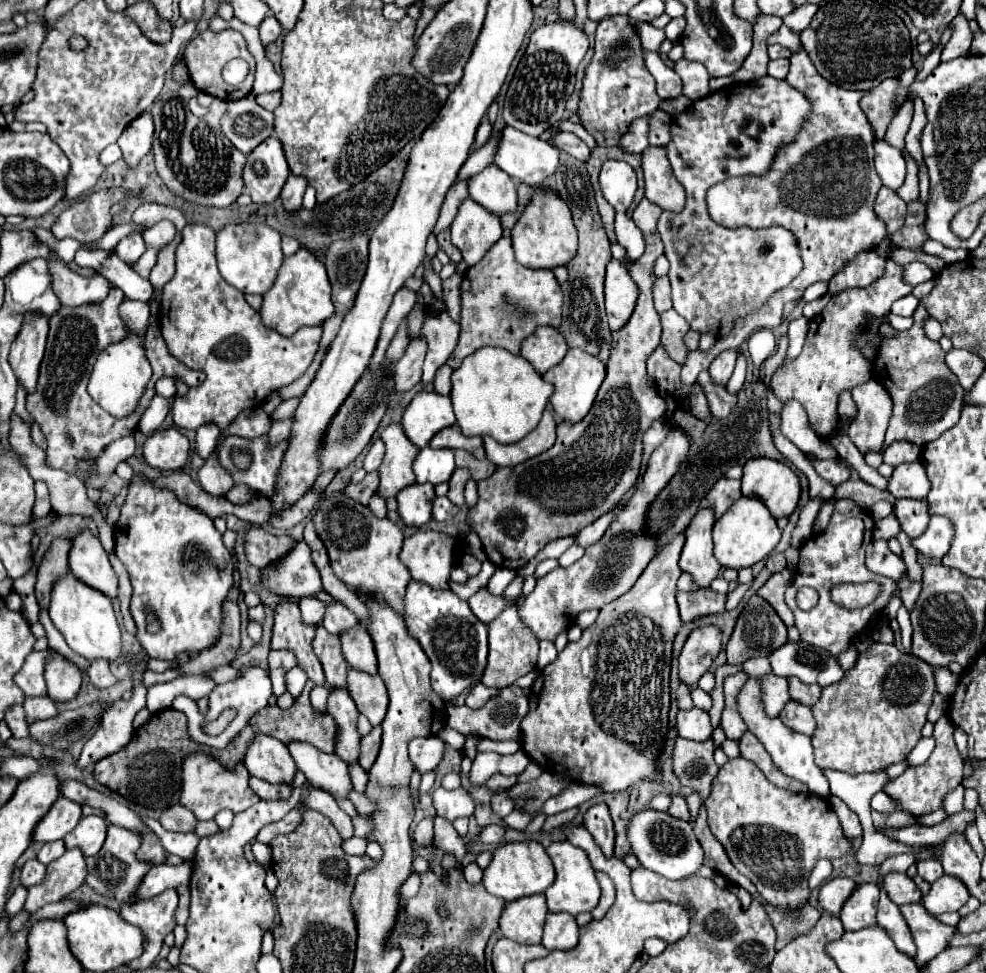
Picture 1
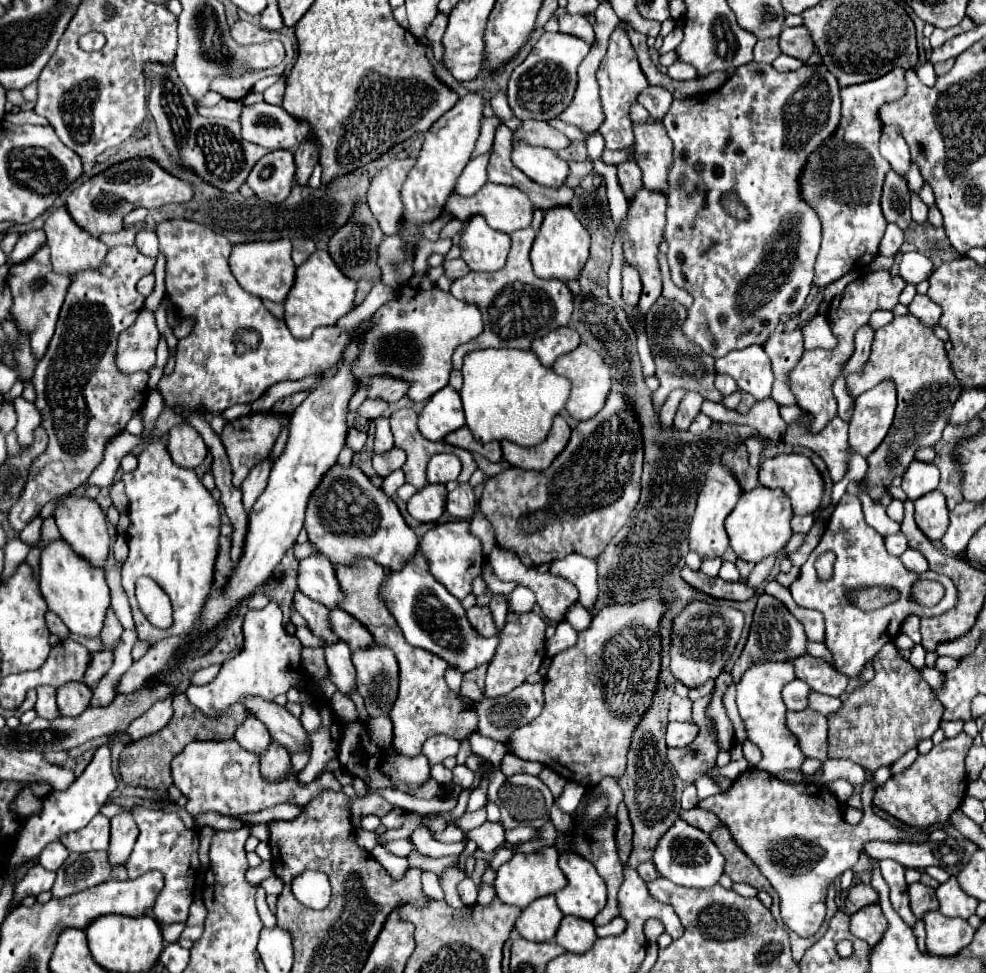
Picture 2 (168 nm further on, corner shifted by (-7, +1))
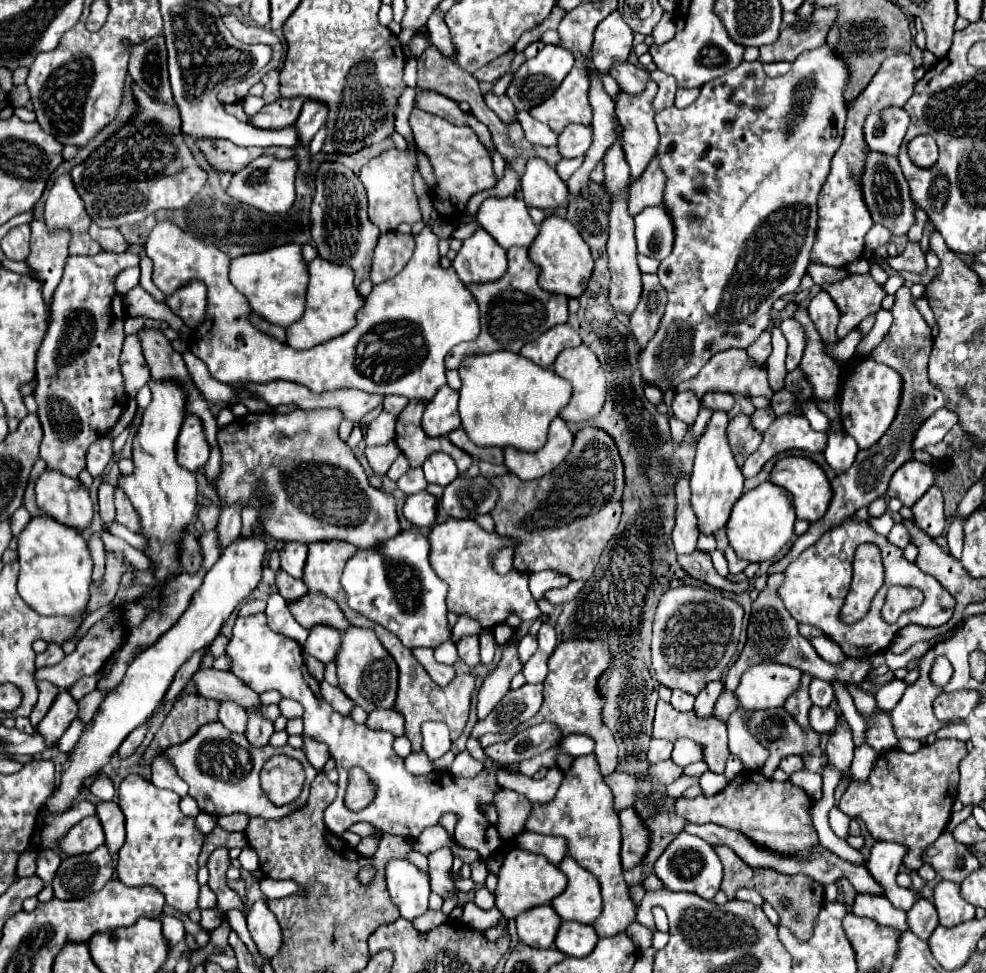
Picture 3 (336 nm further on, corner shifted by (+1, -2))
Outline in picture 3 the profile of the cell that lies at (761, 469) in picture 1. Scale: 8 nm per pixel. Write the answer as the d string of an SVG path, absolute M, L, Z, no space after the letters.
M783 457L775 463L769 481L793 495L797 519L817 521L827 511L831 485L815 461L807 457Z

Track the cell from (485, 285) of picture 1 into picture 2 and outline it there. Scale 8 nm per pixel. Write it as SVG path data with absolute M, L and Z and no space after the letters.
M525 228L511 234L511 252L505 268L497 272L469 272L451 284L451 294L459 300L473 302L481 308L485 330L467 344L461 344L453 354L453 368L461 368L463 356L477 348L521 348L529 350L535 338L549 334L555 328L567 326L573 314L573 294L565 282L543 280L533 274L529 250L535 240L535 230Z

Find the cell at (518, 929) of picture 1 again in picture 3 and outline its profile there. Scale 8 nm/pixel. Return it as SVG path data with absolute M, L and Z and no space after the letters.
M537 905L533 909L527 909L517 915L515 921L521 941L537 949L551 947L561 925L561 917L553 911L551 905Z

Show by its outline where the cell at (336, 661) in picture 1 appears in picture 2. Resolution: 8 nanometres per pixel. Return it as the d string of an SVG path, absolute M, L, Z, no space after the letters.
M295 590L295 594L293 594L293 606L307 620L307 626L311 628L311 632L315 636L325 638L327 644L333 644L333 642L339 640L331 632L331 628L329 628L329 620L327 620L329 610L325 610L325 606L321 606L321 602L313 602L311 598L305 598L305 594L301 594L299 590Z

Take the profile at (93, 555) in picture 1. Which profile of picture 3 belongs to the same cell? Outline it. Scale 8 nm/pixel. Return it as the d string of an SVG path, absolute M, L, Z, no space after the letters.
M43 471L35 483L37 505L61 525L85 531L93 523L93 503L89 491L71 477L57 471Z

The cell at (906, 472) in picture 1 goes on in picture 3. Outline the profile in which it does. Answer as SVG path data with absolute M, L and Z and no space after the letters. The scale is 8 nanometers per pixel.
M917 459L907 461L897 469L889 483L889 497L901 499L903 505L911 507L927 489L933 485L933 469L929 463L921 463Z

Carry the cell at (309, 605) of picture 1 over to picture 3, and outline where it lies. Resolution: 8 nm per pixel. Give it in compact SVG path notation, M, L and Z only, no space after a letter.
M303 653L303 661L305 661L309 673L311 673L317 681L321 681L321 679L323 679L323 671L325 671L325 667L323 667L315 657L311 657L309 653Z

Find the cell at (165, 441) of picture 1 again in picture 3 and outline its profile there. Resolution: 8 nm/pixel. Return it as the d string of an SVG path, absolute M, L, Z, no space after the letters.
M187 415L177 437L177 463L189 471L197 471L209 459L209 445L203 435L201 421Z

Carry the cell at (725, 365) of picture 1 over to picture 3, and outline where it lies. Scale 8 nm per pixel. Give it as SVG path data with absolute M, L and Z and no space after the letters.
M713 391L713 393L705 393L703 397L703 405L707 405L713 411L729 411L735 405L735 399L731 393L721 393L721 391Z

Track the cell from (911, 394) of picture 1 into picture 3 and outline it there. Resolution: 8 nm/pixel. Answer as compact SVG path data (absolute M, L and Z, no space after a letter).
M901 287L895 293L895 305L891 309L893 313L893 325L889 329L889 333L885 335L885 339L863 359L873 359L877 363L883 363L891 369L895 369L901 379L903 379L903 391L901 391L901 401L899 401L899 409L897 415L891 423L891 427L887 429L887 433L871 447L865 451L859 451L855 457L855 463L851 465L851 469L847 469L841 477L835 477L831 481L831 489L833 489L833 497L829 503L827 513L813 521L807 529L807 533L803 533L801 537L795 539L791 551L779 559L777 563L773 563L769 567L769 573L777 573L783 571L791 561L795 561L807 547L811 547L829 527L839 525L845 517L853 515L859 507L867 507L871 501L885 497L887 495L887 487L889 481L893 477L893 473L913 457L911 451L911 441L915 439L917 429L921 427L921 423L925 423L935 411L939 411L941 407L945 407L943 403L943 393L937 385L933 385L927 377L927 361L933 349L933 337L931 337L931 329L925 323L923 315L917 311L917 307L913 305L913 297L909 293L907 287Z

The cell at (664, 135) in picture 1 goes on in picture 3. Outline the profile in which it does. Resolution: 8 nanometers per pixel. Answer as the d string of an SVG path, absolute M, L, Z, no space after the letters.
M629 61L621 65L613 65L611 77L627 95L641 95L649 81L649 73L645 69L639 69L637 65L631 65Z

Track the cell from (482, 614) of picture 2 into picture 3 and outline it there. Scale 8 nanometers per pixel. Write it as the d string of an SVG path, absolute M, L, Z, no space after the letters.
M467 635L461 641L457 641L457 651L459 657L467 663L467 665L477 665L479 663L479 637L477 635Z

